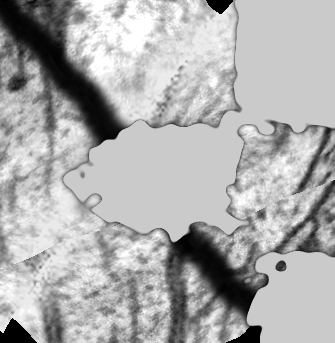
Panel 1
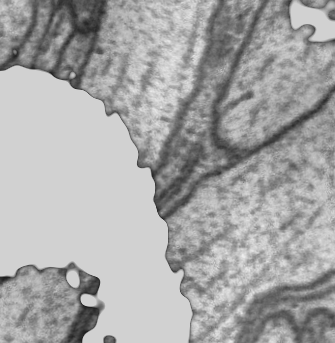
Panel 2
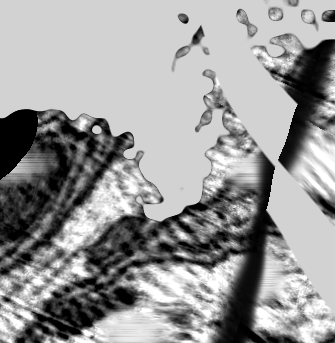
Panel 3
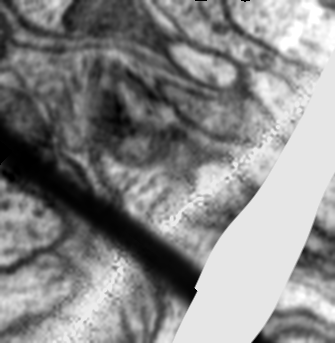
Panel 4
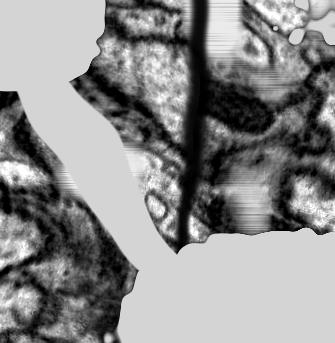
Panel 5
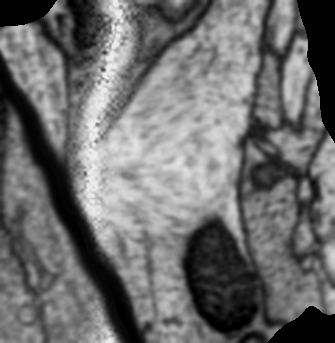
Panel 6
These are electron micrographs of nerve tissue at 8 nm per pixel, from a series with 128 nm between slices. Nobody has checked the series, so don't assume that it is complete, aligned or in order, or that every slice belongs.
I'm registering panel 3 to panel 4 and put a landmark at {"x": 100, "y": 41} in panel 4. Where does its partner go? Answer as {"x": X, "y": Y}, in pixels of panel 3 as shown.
{"x": 35, "y": 232}

